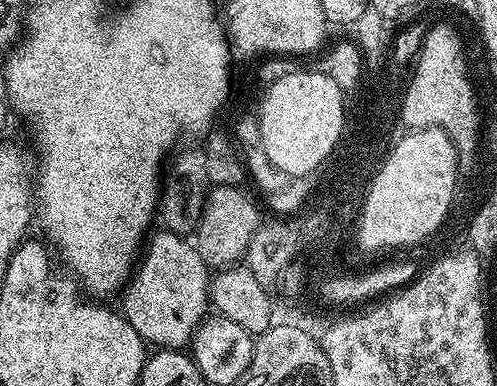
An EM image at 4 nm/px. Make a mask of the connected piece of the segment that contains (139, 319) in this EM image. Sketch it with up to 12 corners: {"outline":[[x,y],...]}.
{"outline":[[149,237],[120,293],[147,345],[182,350],[212,272],[187,237]]}

